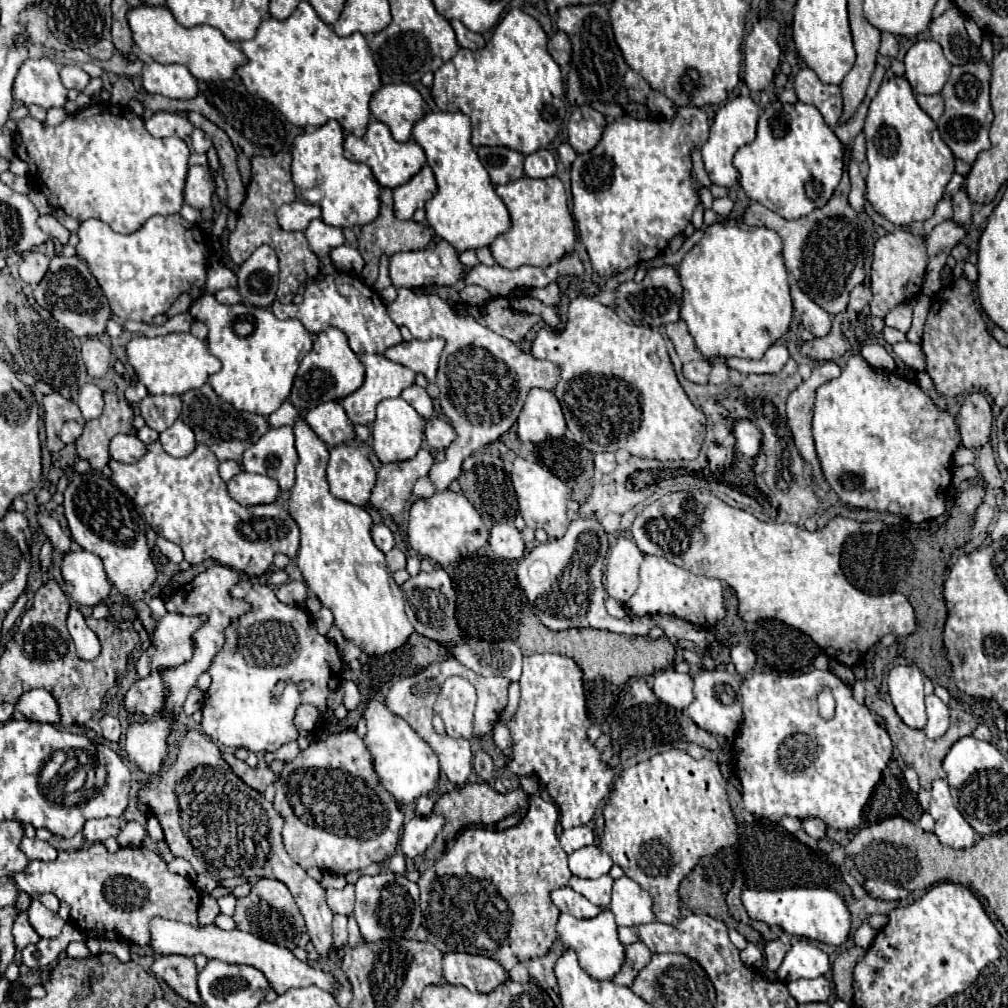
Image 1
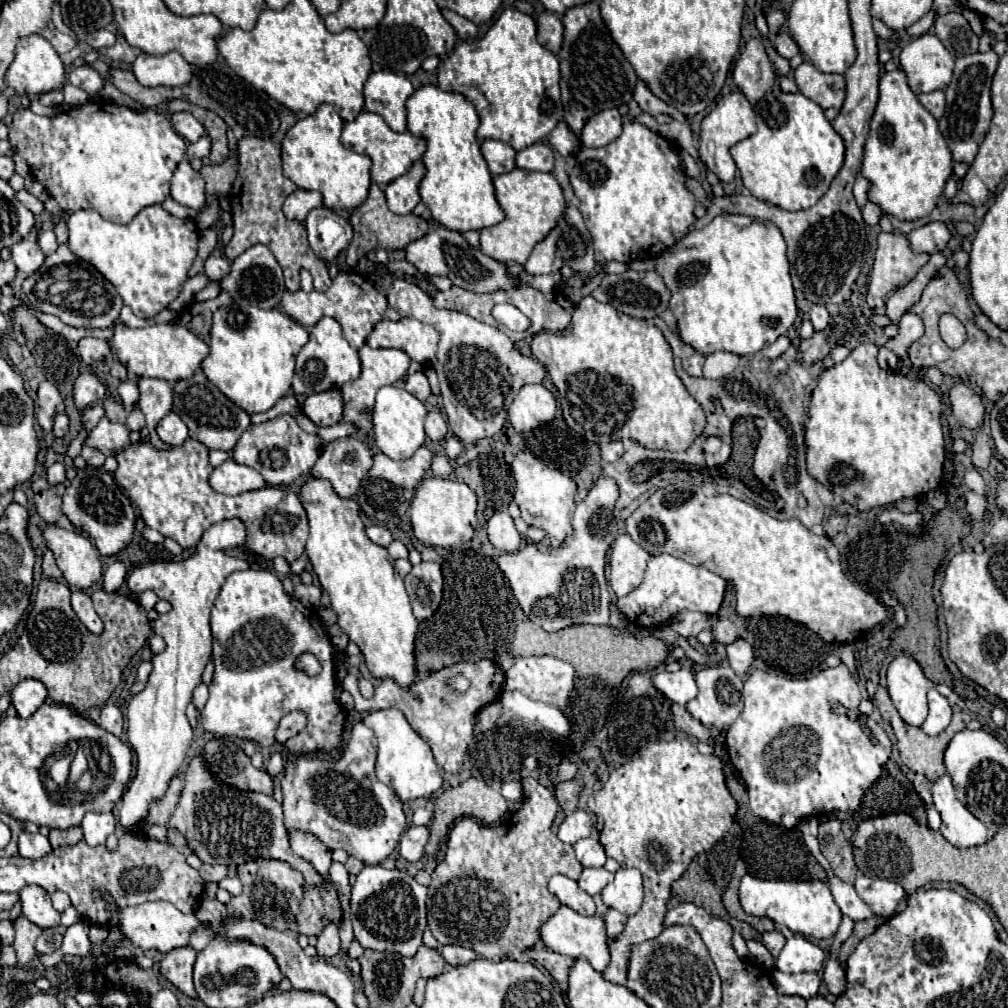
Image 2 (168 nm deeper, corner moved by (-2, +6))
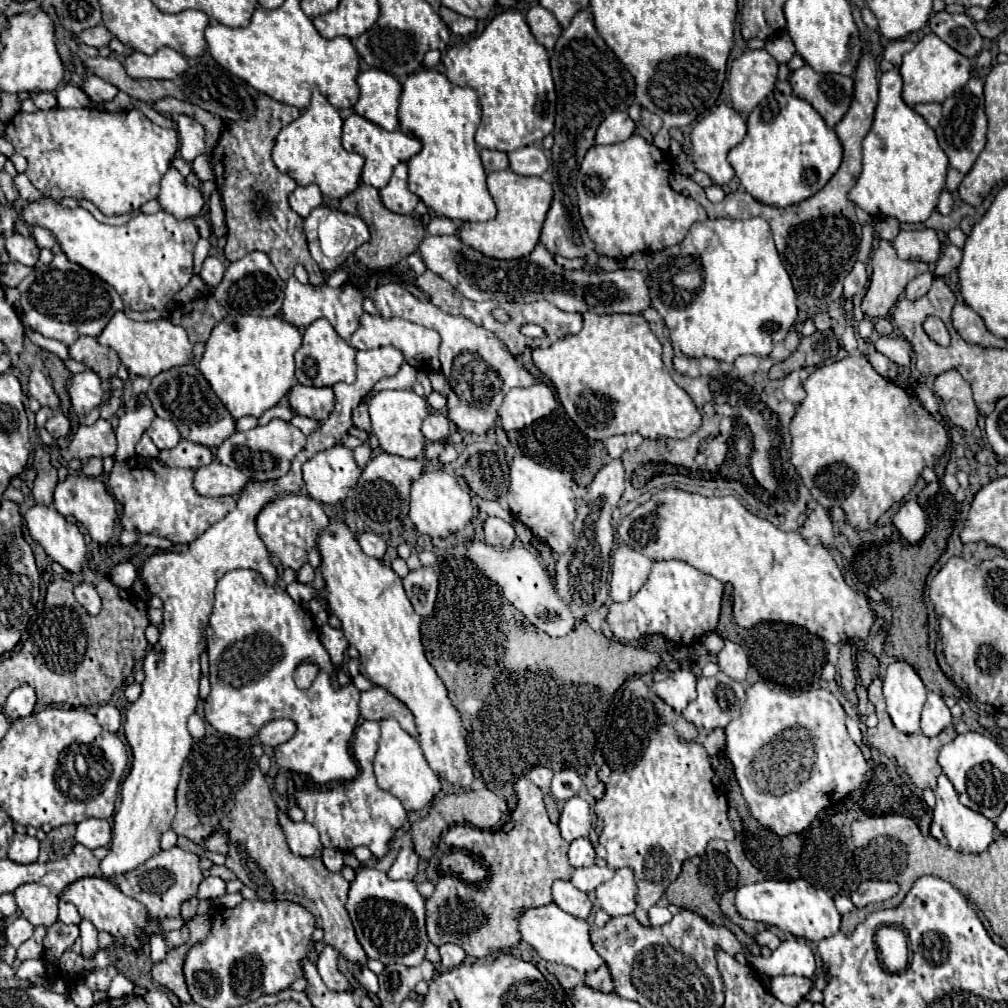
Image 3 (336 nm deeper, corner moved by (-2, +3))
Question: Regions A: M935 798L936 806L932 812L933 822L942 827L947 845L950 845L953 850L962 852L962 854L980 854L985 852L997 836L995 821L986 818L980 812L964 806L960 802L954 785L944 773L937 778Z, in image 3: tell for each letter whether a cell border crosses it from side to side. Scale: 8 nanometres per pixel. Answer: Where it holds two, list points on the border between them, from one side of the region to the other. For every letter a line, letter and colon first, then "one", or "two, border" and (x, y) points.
A: one

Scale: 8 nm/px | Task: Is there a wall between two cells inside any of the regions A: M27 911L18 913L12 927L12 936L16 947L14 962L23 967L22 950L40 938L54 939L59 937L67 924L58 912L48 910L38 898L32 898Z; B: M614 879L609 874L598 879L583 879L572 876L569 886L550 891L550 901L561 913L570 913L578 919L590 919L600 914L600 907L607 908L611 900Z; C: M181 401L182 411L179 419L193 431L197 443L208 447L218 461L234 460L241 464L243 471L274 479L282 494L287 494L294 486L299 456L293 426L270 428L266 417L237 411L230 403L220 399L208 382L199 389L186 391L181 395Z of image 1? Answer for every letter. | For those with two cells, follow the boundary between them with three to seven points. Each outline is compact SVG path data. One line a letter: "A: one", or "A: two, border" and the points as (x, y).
A: two, border (25, 911), (29, 924), (41, 937)
B: two, border (569, 886), (583, 894), (599, 908)
C: two, border (271, 428), (242, 452), (240, 462)

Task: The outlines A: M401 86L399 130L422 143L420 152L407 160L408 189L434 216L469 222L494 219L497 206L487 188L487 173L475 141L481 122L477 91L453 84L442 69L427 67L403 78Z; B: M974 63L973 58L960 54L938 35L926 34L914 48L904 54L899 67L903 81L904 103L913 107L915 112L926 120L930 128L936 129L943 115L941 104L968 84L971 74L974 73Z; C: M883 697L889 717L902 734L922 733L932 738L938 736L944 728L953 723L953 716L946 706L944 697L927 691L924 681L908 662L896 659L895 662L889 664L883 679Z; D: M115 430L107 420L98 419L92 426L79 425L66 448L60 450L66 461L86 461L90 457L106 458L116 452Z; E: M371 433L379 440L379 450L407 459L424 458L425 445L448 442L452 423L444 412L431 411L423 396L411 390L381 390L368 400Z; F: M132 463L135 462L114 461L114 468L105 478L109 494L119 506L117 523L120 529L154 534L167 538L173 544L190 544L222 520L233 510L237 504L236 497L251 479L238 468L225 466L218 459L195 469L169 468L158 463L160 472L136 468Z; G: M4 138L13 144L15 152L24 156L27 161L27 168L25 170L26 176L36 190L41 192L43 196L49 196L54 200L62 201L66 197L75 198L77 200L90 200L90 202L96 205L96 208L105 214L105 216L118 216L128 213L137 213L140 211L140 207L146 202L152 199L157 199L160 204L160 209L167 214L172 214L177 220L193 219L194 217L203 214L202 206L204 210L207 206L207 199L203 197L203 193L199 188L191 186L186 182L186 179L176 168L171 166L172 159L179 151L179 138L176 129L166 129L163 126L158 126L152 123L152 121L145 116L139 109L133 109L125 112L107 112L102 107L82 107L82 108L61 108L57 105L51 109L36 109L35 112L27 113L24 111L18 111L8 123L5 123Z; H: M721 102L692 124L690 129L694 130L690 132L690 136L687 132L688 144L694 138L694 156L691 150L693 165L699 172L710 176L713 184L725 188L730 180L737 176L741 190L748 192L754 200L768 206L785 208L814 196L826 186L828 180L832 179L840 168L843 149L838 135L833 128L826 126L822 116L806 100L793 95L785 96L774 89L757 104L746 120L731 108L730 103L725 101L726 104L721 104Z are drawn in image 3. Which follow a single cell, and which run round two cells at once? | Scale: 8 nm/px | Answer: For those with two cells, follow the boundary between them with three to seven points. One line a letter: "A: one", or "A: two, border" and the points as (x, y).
A: one
B: two, border (940, 105), (937, 102), (922, 102), (913, 107)
C: two, border (927, 691), (920, 713), (919, 728), (921, 732)
D: one
E: two, border (430, 410), (423, 418), (420, 427), (421, 433), (428, 442)
F: two, border (195, 469), (192, 486), (201, 495), (233, 496), (235, 498)
G: two, border (170, 164), (159, 181), (157, 198)
H: two, border (746, 120), (746, 131), (743, 138), (726, 154), (727, 161), (735, 175)

